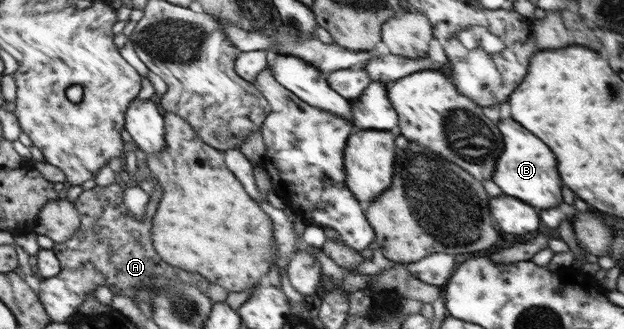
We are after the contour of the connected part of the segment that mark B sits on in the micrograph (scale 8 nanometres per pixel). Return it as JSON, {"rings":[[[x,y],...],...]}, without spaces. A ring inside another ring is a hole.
{"rings":[[[510,118],[500,121],[499,131],[504,133],[502,135],[504,153],[500,155],[500,161],[496,161],[492,181],[500,187],[500,191],[504,195],[516,197],[518,201],[524,201],[526,205],[532,205],[536,209],[546,209],[546,207],[558,205],[562,183],[558,179],[556,161],[554,161],[554,155],[550,153],[550,149]]]}

